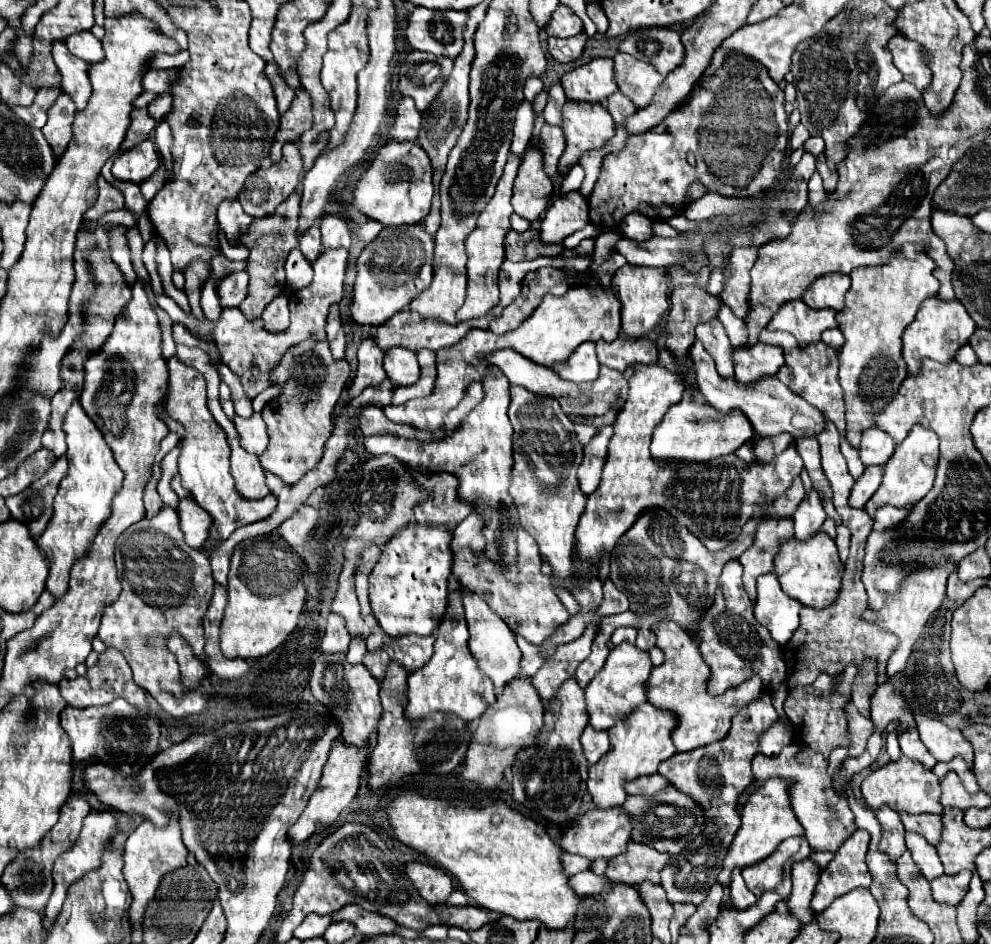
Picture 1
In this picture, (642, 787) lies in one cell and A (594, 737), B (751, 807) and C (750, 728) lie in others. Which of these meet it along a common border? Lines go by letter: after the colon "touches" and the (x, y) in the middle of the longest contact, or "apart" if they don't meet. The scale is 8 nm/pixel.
A: apart
B: apart
C: touches (664, 777)

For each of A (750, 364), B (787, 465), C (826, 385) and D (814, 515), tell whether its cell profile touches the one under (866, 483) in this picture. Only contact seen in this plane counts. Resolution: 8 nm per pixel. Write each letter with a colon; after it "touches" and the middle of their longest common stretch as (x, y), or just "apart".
A: apart
B: apart
C: touches (861, 474)
D: apart

